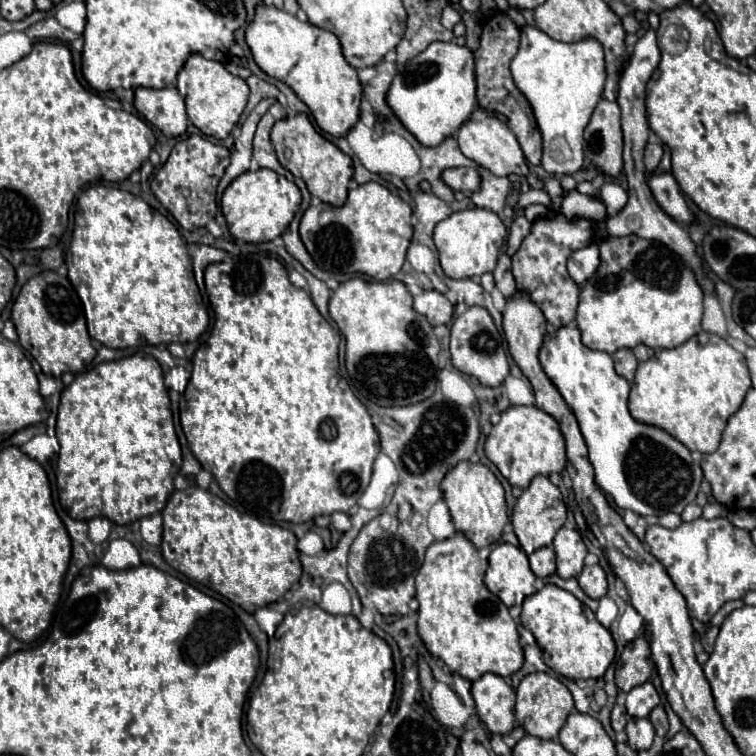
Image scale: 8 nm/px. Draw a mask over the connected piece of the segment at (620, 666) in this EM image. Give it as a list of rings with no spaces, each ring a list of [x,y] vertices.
[[[636,637],[624,647],[620,661],[616,663],[618,689],[628,693],[632,687],[646,683],[650,679],[652,669],[654,669],[654,661],[652,661],[648,641],[644,637]]]

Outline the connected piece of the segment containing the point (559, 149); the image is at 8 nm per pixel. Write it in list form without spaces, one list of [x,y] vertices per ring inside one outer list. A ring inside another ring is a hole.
[[[522,27],[520,49],[512,59],[510,71],[516,87],[532,105],[542,133],[542,167],[556,177],[576,173],[584,163],[582,133],[604,89],[604,53],[596,39],[562,43],[548,37],[538,27]]]

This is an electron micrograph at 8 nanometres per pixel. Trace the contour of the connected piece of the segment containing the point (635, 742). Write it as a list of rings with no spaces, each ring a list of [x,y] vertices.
[[[630,719],[626,725],[626,735],[628,735],[628,745],[634,751],[644,751],[650,749],[654,741],[654,727],[648,719]]]

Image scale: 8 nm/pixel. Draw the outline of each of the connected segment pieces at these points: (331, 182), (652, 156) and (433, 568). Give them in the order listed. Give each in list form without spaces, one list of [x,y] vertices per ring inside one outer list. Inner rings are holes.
[[[298,113],[298,115],[278,121],[272,127],[270,139],[272,139],[276,157],[282,163],[282,167],[288,169],[294,177],[300,177],[314,197],[318,197],[320,201],[330,203],[334,207],[342,207],[342,203],[346,203],[348,183],[354,175],[352,159],[348,155],[344,155],[334,143],[324,139],[314,129],[314,125],[310,123],[310,119],[304,113]]]
[[[650,141],[650,143],[646,145],[646,151],[644,151],[644,165],[646,165],[646,171],[652,173],[652,171],[658,167],[660,159],[662,159],[662,145]]]
[[[456,533],[452,539],[434,541],[428,547],[426,559],[416,575],[416,599],[420,603],[418,635],[422,637],[426,649],[434,657],[440,657],[452,673],[458,673],[468,681],[476,681],[484,673],[510,677],[514,675],[514,671],[518,671],[518,667],[522,667],[522,647],[518,641],[520,637],[518,637],[516,623],[510,617],[508,607],[486,589],[482,581],[486,567],[488,561],[478,557],[474,545],[462,533]]]

